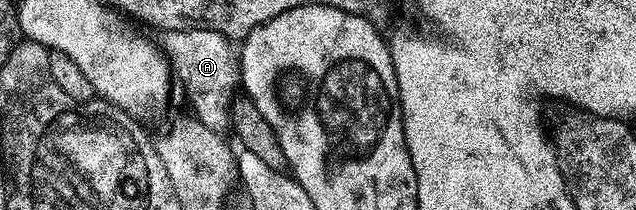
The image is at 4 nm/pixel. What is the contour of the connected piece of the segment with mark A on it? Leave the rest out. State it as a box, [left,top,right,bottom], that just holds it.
[160,28,240,133]

